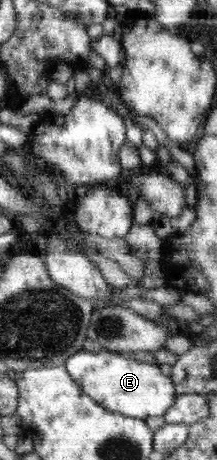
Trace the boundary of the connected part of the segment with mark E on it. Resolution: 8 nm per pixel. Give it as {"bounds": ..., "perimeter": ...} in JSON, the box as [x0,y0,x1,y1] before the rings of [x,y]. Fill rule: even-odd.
{"bounds":[64,349,177,420],"perimeter":[[[103,349],[95,353],[85,350],[75,352],[67,358],[64,367],[89,397],[109,412],[119,412],[140,420],[161,417],[177,398],[173,382],[160,366],[133,360],[123,353]]]}

